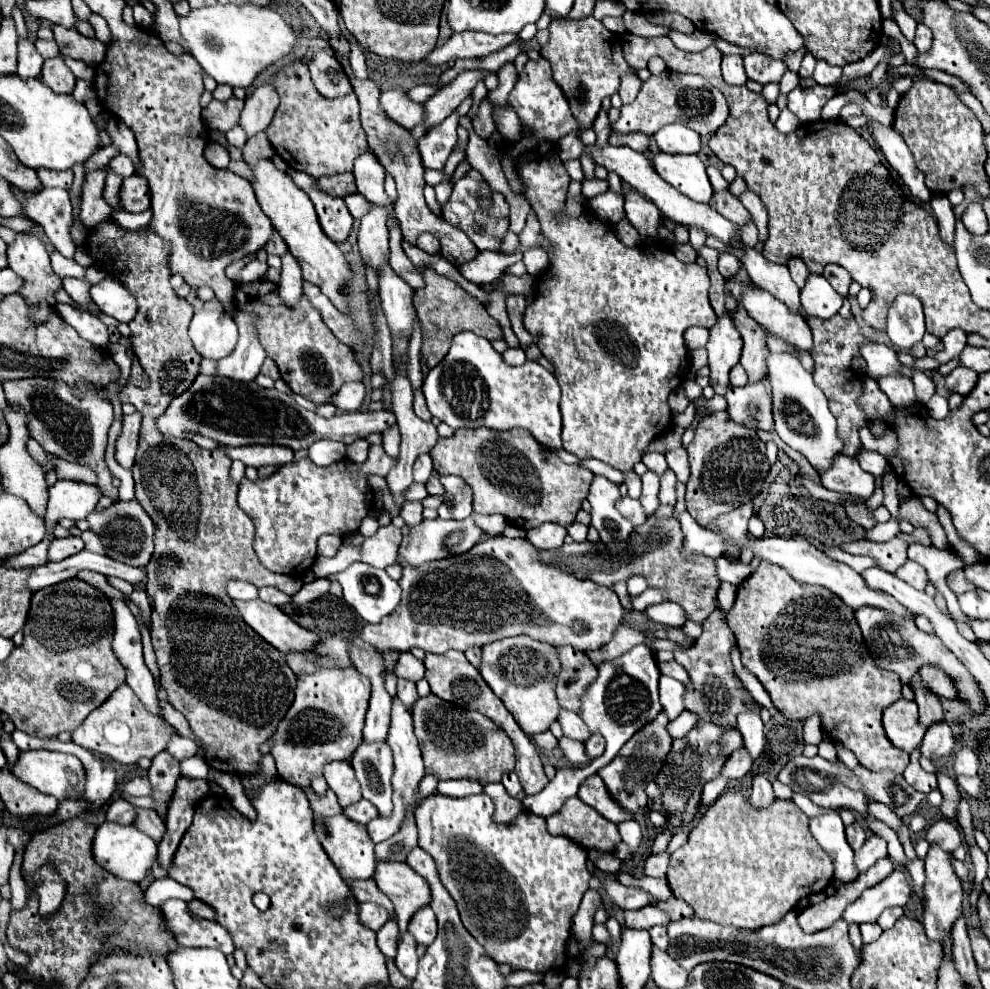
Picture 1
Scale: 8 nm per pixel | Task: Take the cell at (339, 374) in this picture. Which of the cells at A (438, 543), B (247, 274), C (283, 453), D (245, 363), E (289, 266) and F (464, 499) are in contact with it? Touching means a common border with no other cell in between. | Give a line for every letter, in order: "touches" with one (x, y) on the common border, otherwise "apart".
A: apart
B: touches (250, 281)
C: apart
D: touches (256, 328)
E: touches (285, 302)
F: apart

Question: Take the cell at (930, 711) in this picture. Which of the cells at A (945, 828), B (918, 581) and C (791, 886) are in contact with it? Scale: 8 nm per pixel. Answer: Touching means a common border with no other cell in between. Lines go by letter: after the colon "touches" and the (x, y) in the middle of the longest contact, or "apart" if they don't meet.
A: apart
B: apart
C: apart

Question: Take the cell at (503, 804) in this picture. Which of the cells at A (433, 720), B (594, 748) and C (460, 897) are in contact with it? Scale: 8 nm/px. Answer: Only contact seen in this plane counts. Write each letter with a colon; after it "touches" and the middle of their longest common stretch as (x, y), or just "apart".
A: touches (491, 782)
B: apart
C: touches (493, 810)

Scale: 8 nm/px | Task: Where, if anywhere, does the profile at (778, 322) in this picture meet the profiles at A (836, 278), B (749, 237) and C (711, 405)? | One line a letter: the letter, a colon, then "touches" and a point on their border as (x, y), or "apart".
A: apart
B: apart
C: apart

